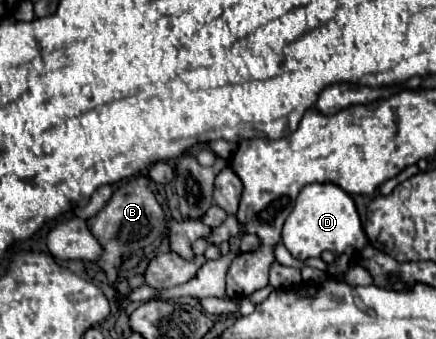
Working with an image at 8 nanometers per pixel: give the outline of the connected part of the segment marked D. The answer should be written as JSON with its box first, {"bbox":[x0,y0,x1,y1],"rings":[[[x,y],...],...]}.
{"bbox":[281,183,369,259],"rings":[[[311,183],[299,193],[297,205],[283,225],[281,241],[287,251],[297,259],[319,257],[325,249],[333,253],[361,251],[361,247],[367,247],[369,243],[365,239],[355,201],[335,183]]]}

